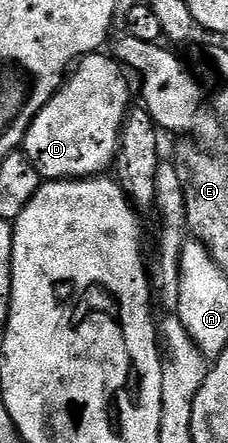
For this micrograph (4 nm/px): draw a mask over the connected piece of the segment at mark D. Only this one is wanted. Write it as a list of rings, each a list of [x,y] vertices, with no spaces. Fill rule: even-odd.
[[[90,53],[76,62],[57,94],[35,115],[25,133],[23,152],[42,178],[64,181],[95,177],[104,174],[108,170],[105,168],[117,160],[121,128],[131,105],[129,81],[121,62],[103,54]]]

